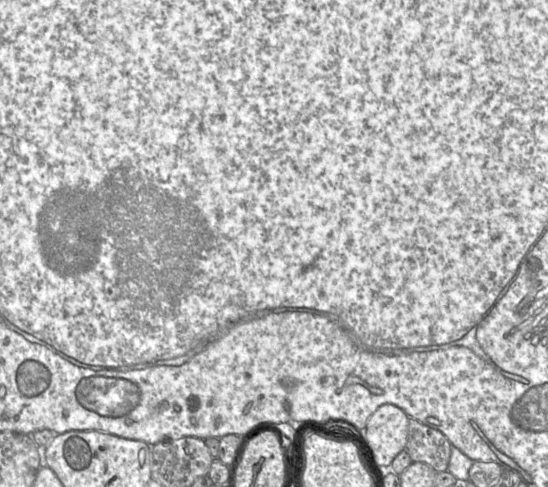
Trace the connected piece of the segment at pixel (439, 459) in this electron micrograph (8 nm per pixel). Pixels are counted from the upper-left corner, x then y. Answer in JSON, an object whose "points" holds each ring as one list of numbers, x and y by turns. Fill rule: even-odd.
{"points":[[409,418,406,451,413,462,424,462,436,470,447,471,452,444,438,429]]}

